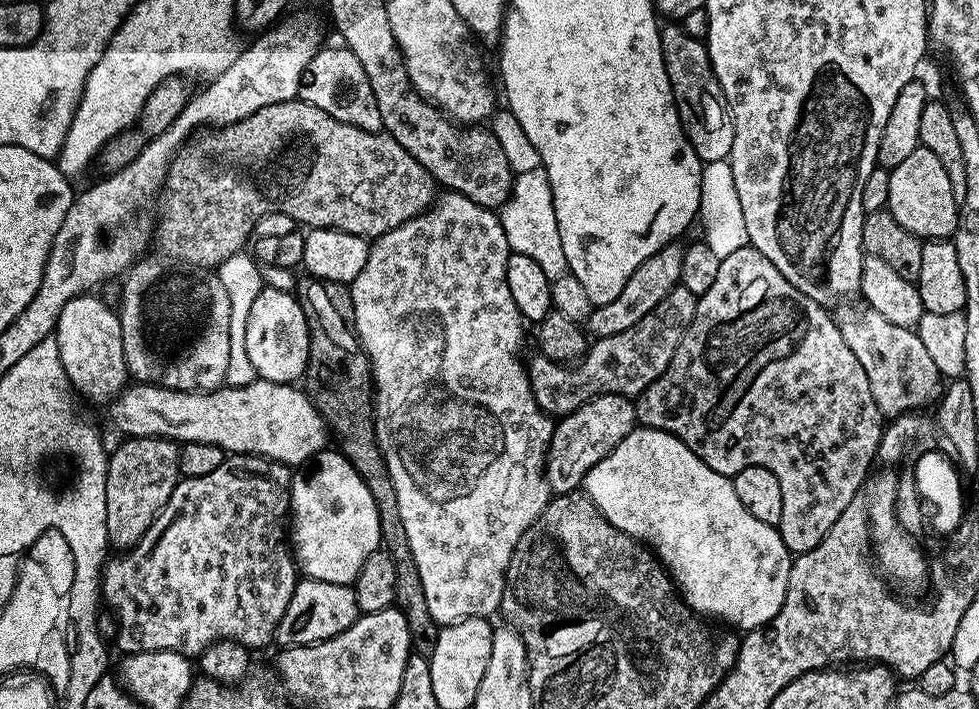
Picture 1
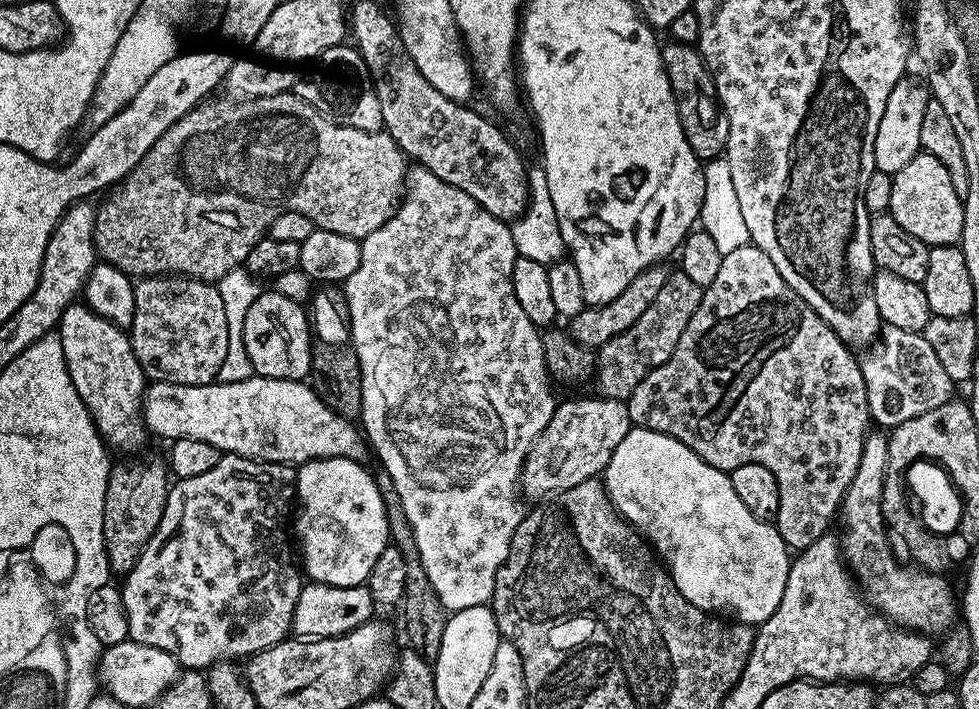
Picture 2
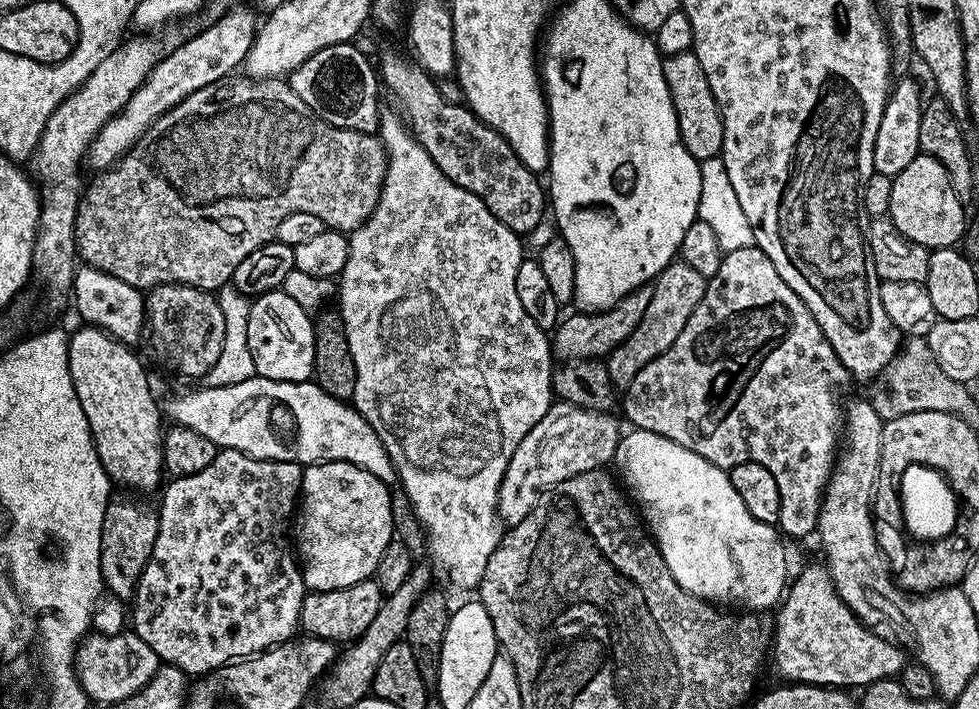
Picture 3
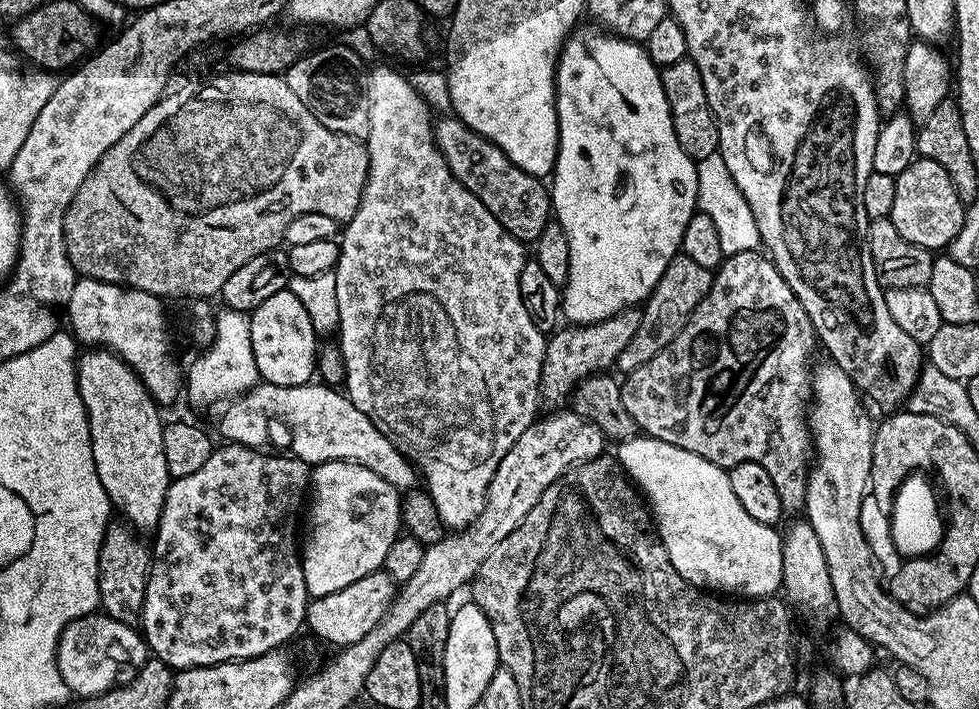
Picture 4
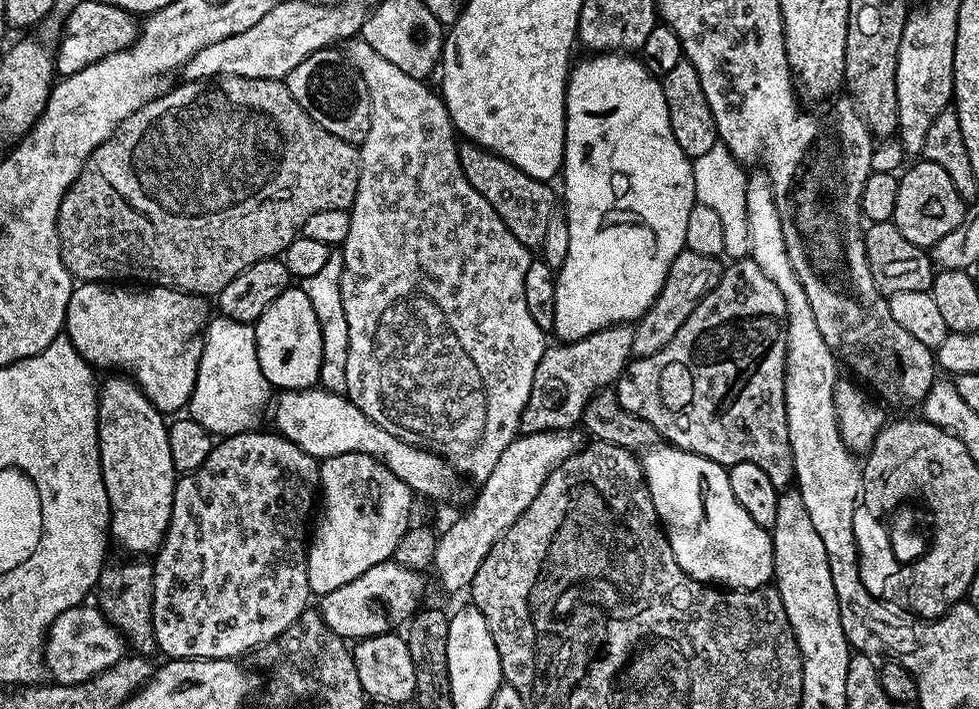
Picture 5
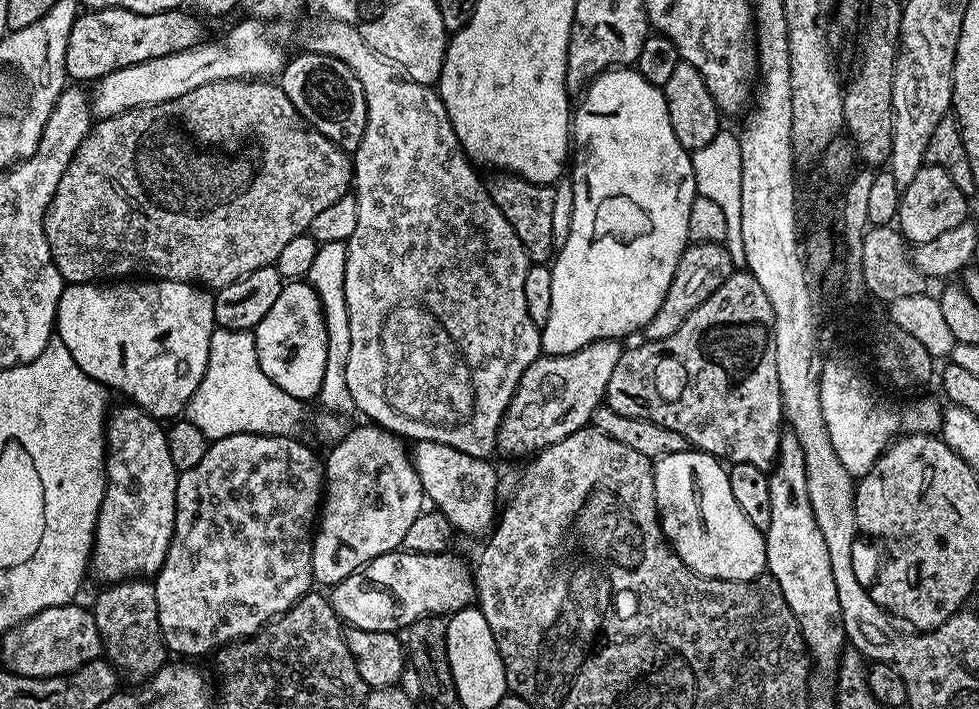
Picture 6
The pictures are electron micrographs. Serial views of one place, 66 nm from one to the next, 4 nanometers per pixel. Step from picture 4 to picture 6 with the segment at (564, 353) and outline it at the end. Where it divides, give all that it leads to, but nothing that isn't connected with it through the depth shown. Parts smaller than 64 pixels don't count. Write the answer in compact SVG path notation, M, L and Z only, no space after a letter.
M599 340L574 350L574 354L537 356L522 374L514 390L500 428L496 431L495 447L504 456L528 456L542 451L554 442L562 442L579 428L589 427L596 408L606 400L610 374L618 366L622 351L620 340Z

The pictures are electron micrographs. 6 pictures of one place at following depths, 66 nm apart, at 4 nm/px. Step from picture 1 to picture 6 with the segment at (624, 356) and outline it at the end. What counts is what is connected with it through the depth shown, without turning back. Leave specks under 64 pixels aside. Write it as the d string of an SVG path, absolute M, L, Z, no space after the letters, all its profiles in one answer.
M689 243L688 247L680 255L678 266L674 270L674 278L670 282L670 290L666 290L666 298L662 298L662 306L658 306L658 314L650 318L650 322L642 330L645 341L670 338L694 314L694 310L720 289L727 278L732 276L736 265L730 258L727 247L723 243Z

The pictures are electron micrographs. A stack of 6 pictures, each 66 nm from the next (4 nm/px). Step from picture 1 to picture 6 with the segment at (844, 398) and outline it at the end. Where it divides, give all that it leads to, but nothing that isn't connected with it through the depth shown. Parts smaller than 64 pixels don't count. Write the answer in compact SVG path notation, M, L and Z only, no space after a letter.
M736 270L720 289L710 294L694 310L694 314L690 314L690 318L686 318L686 322L682 322L682 326L678 326L678 330L674 334L670 334L670 338L640 342L637 348L625 347L621 351L618 366L614 366L614 374L610 374L610 386L606 386L607 407L618 410L618 414L623 416L649 420L658 426L666 426L670 430L682 434L682 438L686 438L693 449L709 452L710 455L723 458L732 464L749 464L765 470L771 469L775 465L776 455L780 449L782 421L784 420L784 399L778 386L778 366L774 366L773 326L774 310L770 310L770 298L766 298L766 290L762 290L762 286L758 286L758 278L751 276L747 270Z

